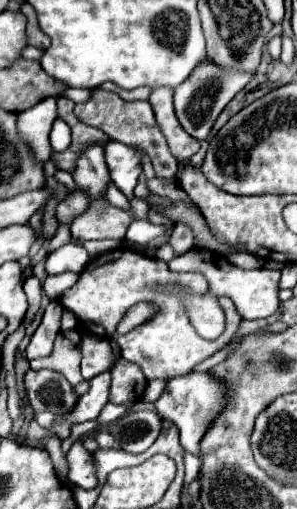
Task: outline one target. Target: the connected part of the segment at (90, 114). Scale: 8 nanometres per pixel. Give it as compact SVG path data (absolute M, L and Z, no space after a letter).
M96 89L94 95L92 95L92 99L88 103L78 103L74 111L76 111L76 117L82 123L102 129L104 133L110 135L110 139L122 141L126 145L140 145L146 151L146 155L150 157L150 161L152 161L154 171L156 171L158 177L172 179L176 175L178 159L170 155L166 137L160 131L160 127L156 123L156 117L154 117L154 111L152 111L152 107L150 107L148 101L124 101L118 93L108 93L108 91Z

